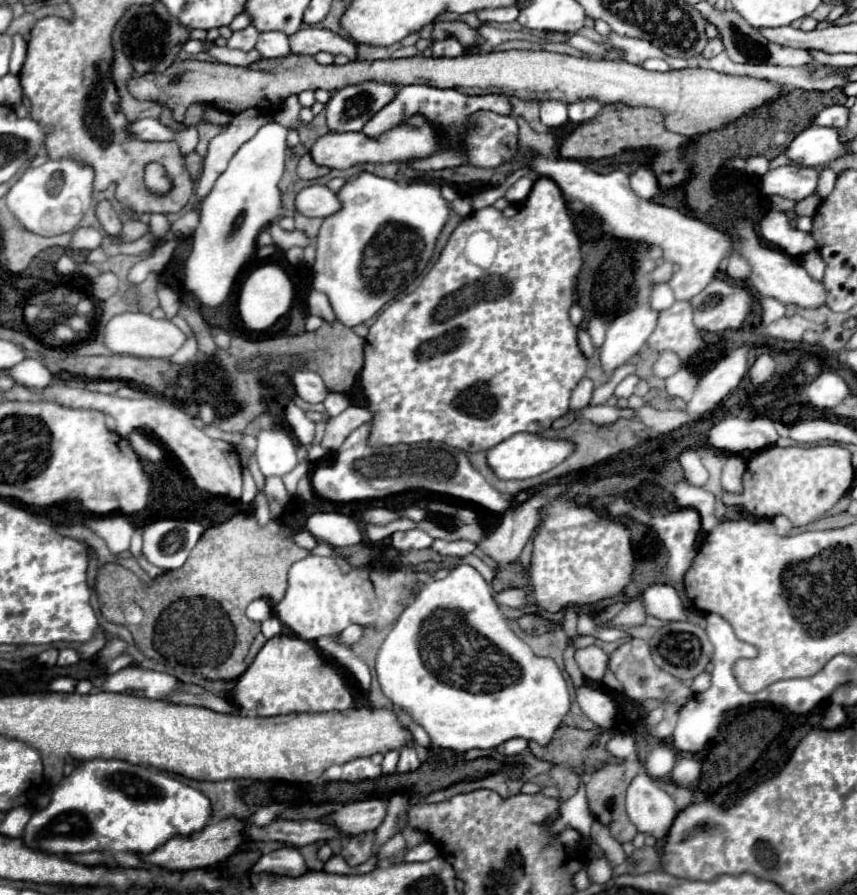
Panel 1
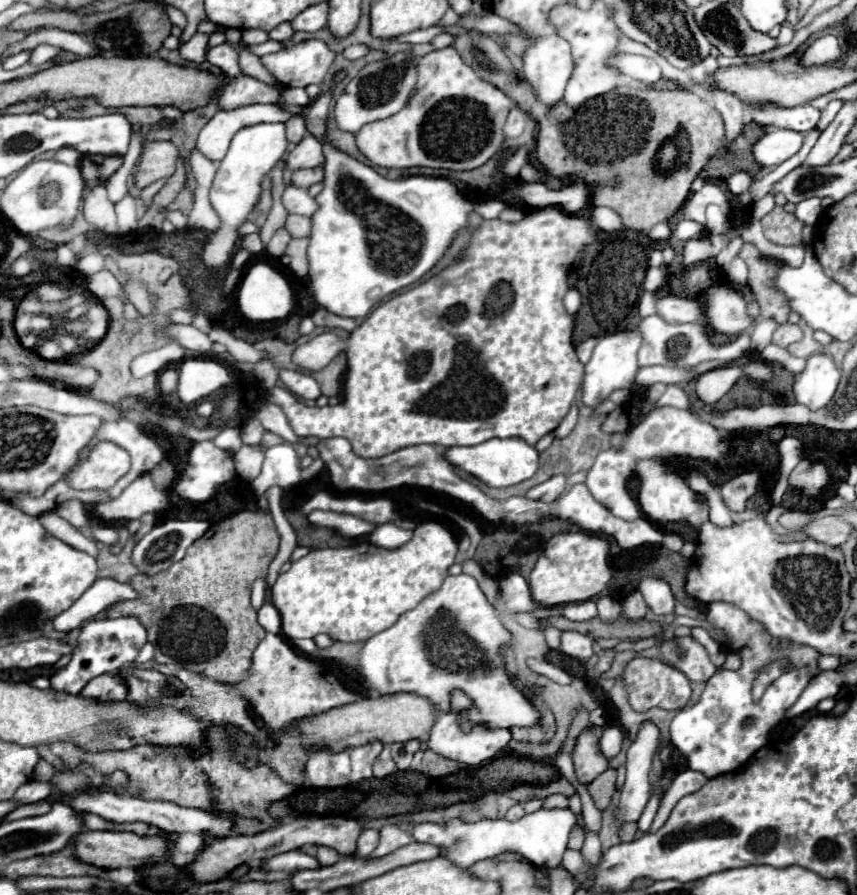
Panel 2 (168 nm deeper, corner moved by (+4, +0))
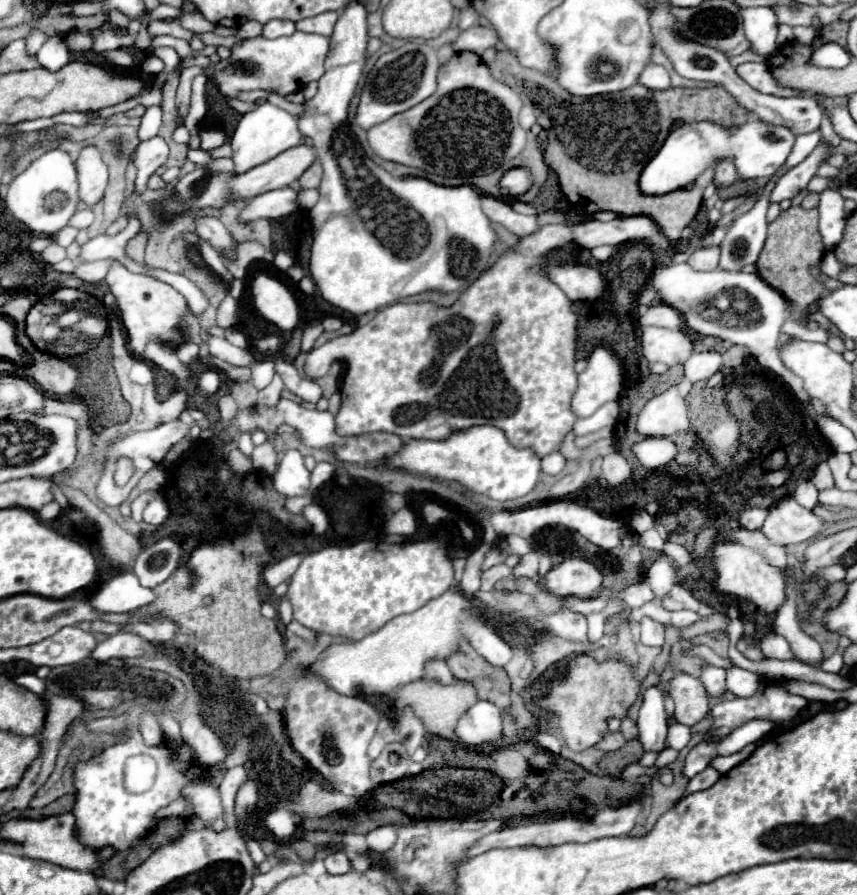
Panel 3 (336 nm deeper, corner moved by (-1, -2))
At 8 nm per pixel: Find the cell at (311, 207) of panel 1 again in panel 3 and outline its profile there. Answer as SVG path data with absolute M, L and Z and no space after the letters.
M290 187L274 189L268 193L262 193L246 203L242 209L238 221L240 223L252 223L256 219L280 219L296 213L300 209L298 205L298 193Z

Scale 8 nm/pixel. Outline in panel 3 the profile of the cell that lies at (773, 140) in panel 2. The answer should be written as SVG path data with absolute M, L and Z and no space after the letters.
M758 117L742 123L740 127L724 127L714 121L684 123L670 131L660 151L644 167L644 179L640 175L640 189L646 195L664 195L684 189L692 185L708 167L716 167L724 159L734 163L740 179L772 177L784 165L794 139L796 137L788 127L764 123Z

